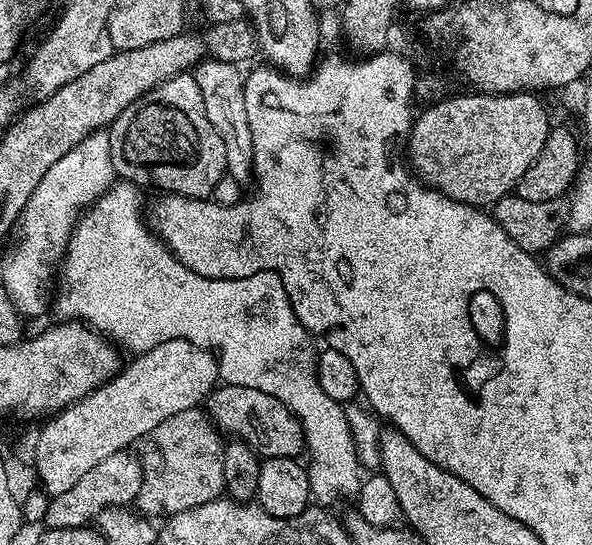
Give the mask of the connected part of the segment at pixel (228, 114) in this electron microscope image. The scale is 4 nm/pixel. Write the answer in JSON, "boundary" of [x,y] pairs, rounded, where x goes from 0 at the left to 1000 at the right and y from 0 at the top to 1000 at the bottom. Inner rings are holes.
{"boundary":[[[350,106],[326,127],[324,138],[343,174],[345,202],[351,224],[365,237],[365,246],[378,261],[382,317],[389,319],[410,345],[427,332],[429,292],[426,290],[426,239],[414,207],[412,154],[414,141],[407,127],[389,116]]]}

